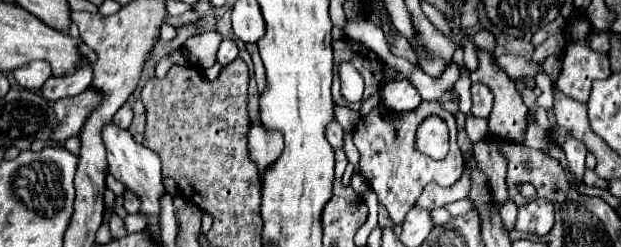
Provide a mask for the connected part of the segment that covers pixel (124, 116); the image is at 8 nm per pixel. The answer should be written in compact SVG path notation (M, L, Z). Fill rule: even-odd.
M127 103L121 105L121 109L113 115L113 121L115 121L119 127L123 127L123 129L129 129L131 119L133 119L133 109L131 109Z

